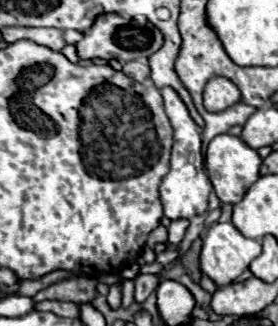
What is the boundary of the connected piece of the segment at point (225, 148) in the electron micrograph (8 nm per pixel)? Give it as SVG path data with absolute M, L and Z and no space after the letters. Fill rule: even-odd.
M230 133L216 135L206 149L206 169L210 175L210 181L214 185L214 191L222 203L238 203L244 193L250 189L250 185L260 177L260 165L262 157L256 149L248 147L240 137L234 137Z

